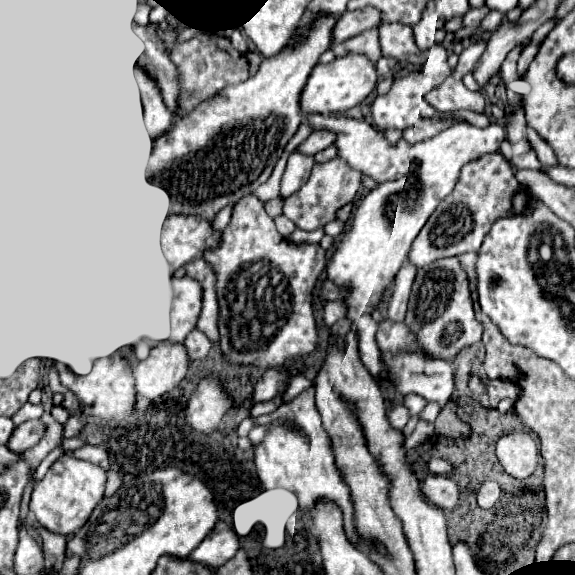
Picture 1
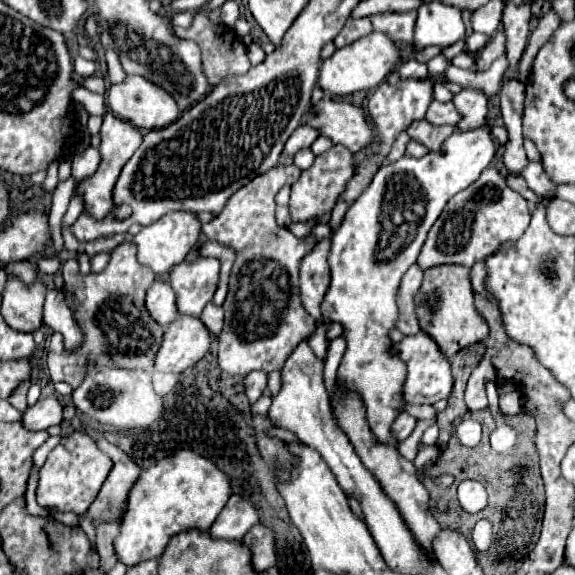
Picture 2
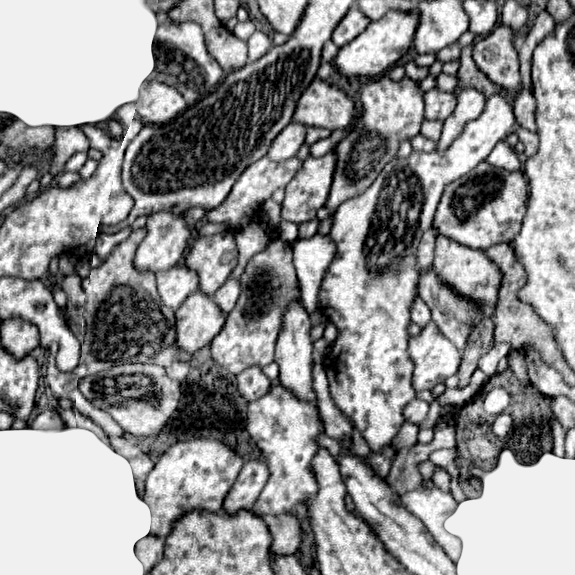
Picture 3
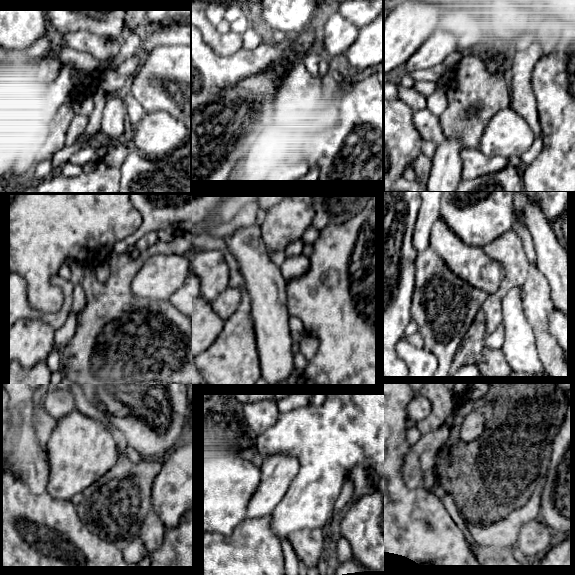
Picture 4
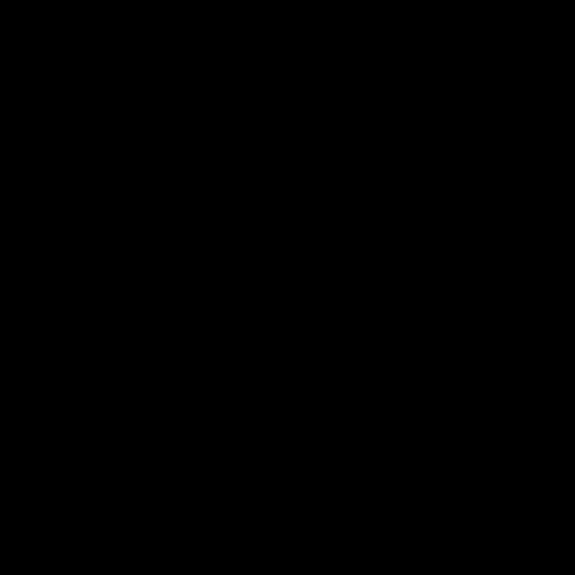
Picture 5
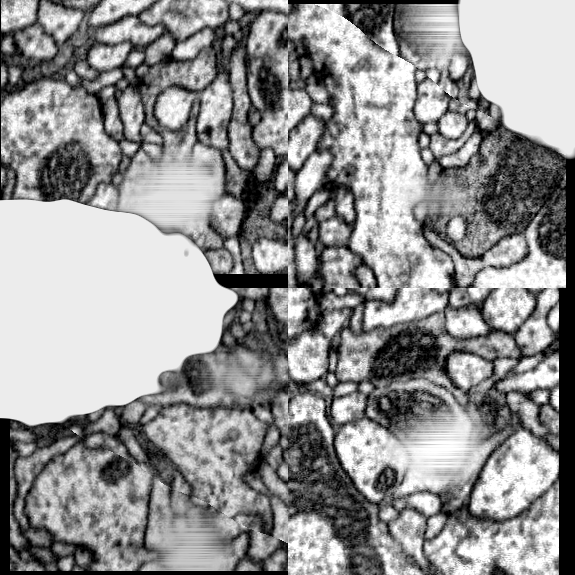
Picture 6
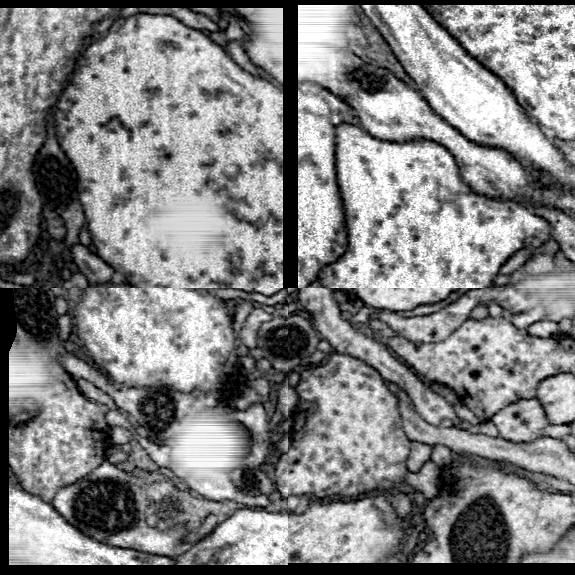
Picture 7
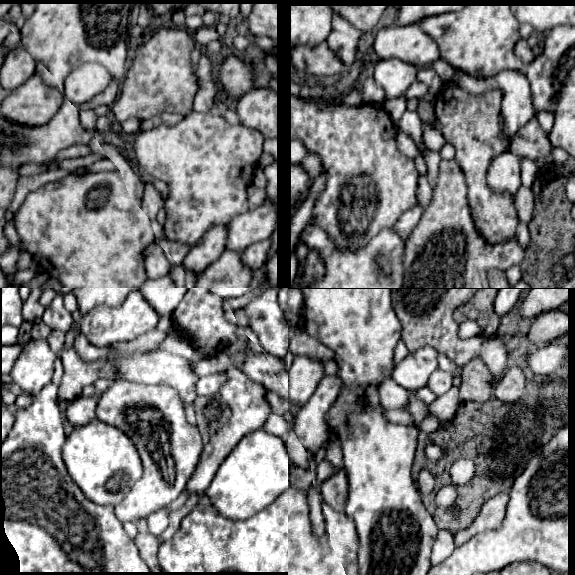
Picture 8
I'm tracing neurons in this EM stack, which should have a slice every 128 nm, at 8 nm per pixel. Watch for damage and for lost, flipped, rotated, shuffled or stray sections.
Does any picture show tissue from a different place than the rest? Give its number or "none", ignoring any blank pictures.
7

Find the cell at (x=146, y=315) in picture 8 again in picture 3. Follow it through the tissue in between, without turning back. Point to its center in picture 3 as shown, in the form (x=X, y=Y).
(x=168, y=234)

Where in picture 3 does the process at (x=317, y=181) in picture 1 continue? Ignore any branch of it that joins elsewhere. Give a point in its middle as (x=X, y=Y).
(x=308, y=193)

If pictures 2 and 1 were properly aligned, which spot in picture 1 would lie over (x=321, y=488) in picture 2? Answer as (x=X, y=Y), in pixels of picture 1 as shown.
(x=325, y=473)

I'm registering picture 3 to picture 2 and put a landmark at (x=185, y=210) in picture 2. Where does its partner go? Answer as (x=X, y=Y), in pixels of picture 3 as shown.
(x=188, y=198)

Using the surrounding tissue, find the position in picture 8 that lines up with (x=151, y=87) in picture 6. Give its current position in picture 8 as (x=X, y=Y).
(x=443, y=99)

